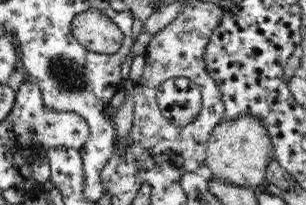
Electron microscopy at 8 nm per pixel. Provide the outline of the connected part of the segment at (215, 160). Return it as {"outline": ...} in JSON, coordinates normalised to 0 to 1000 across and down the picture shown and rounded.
{"outline":[[[784,556],[771,580],[725,580],[686,649],[673,702],[667,810],[693,863],[771,907],[850,907],[869,883],[869,820],[895,780],[895,717],[869,610],[824,556]]]}

